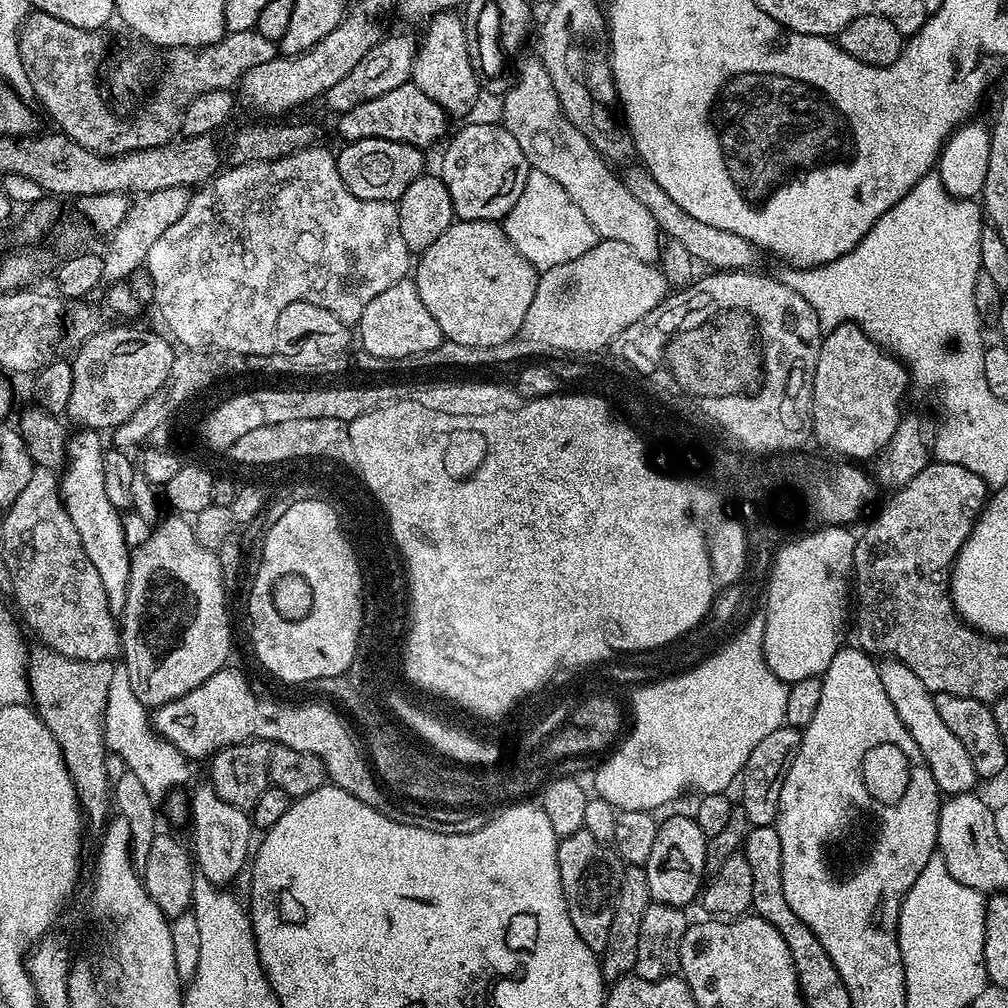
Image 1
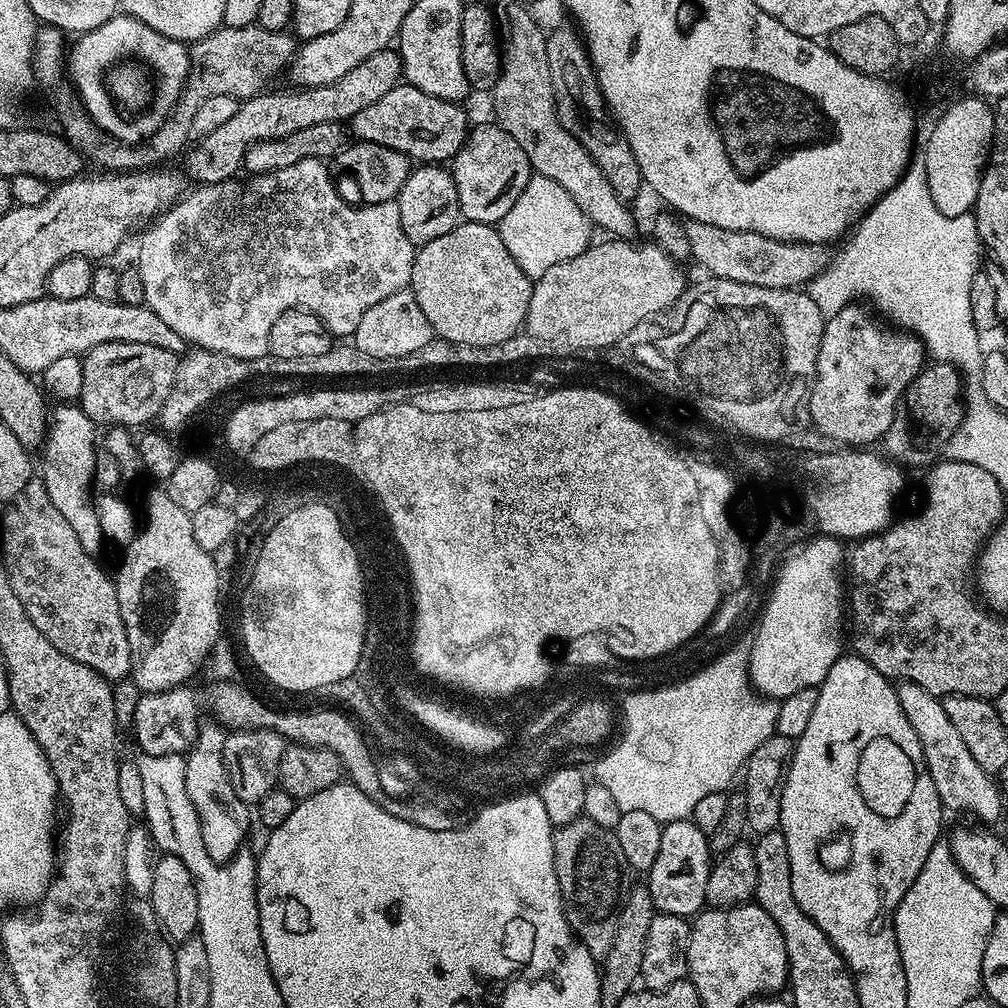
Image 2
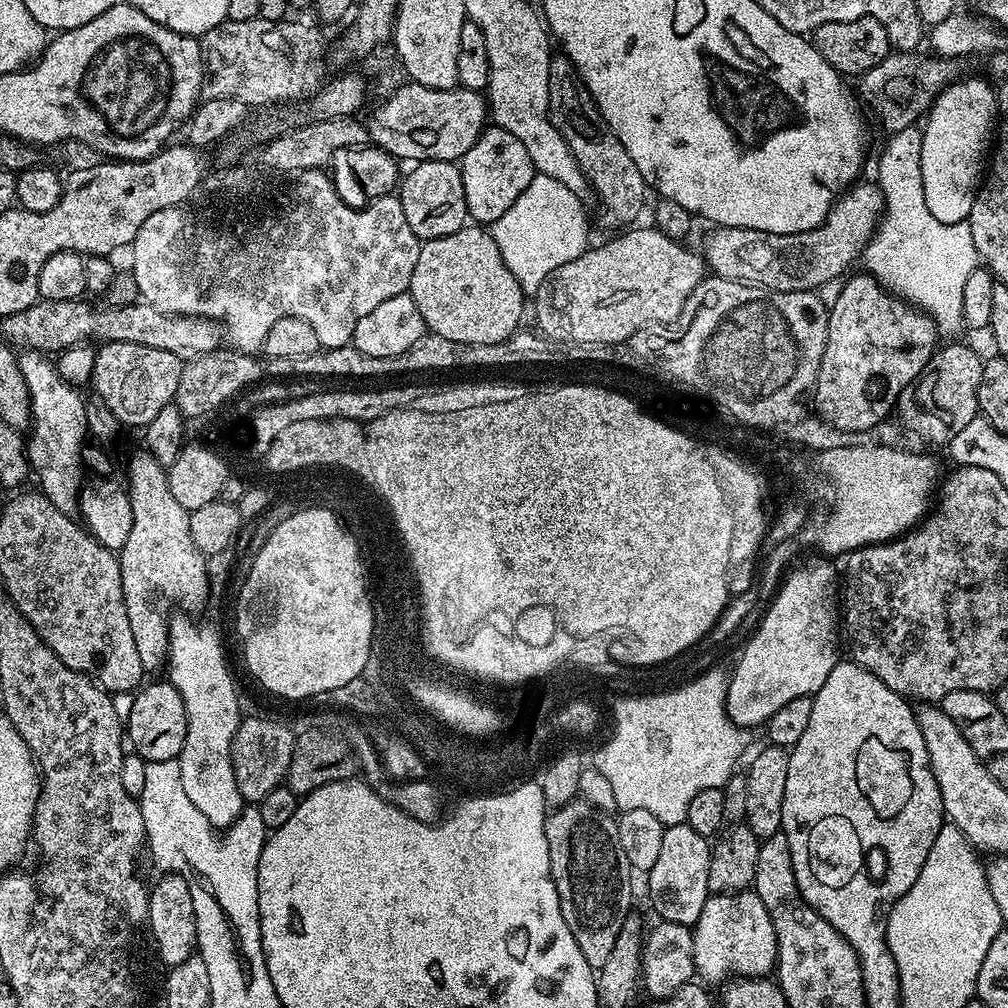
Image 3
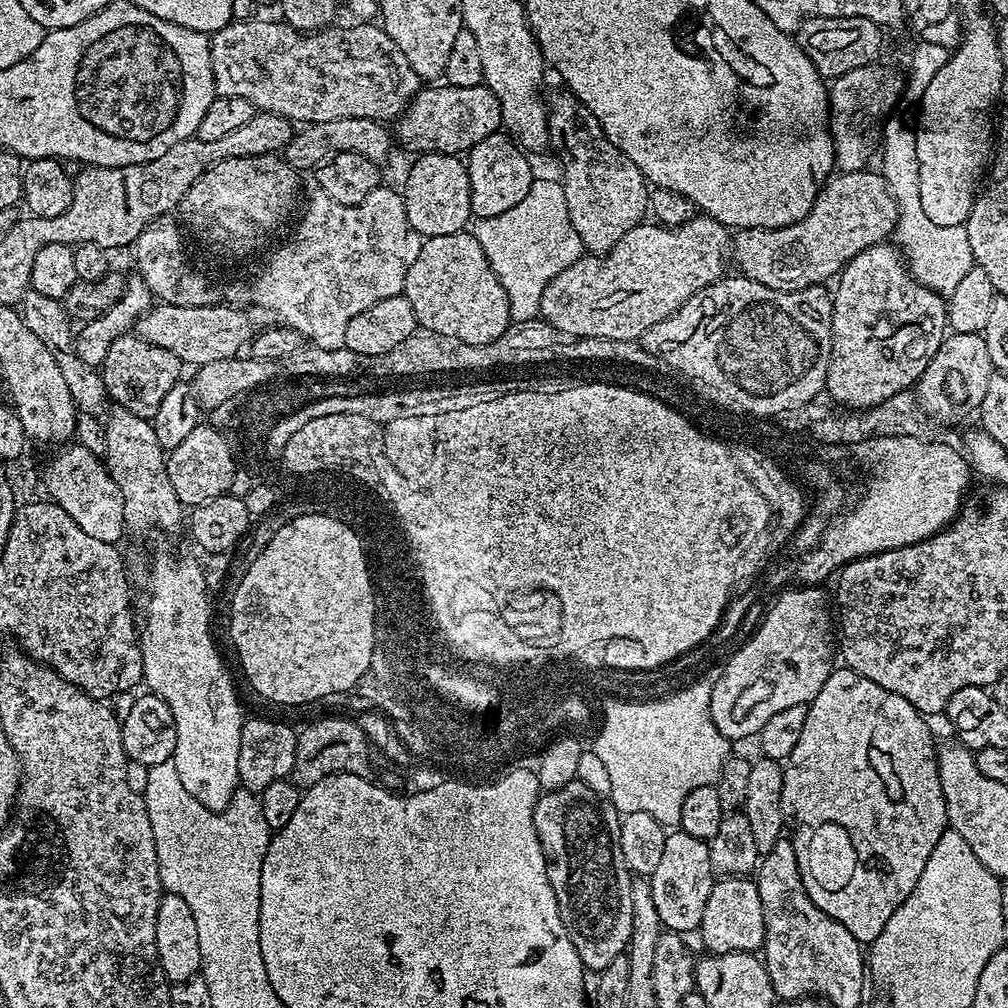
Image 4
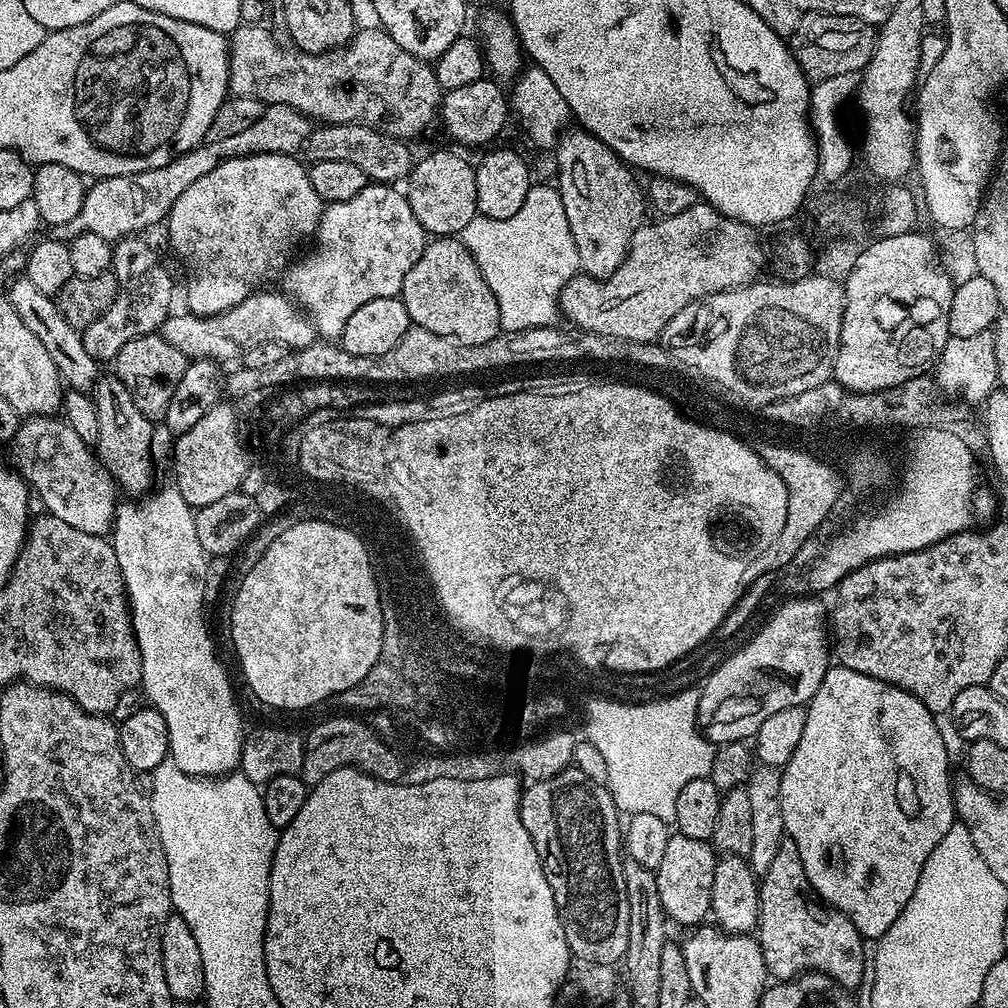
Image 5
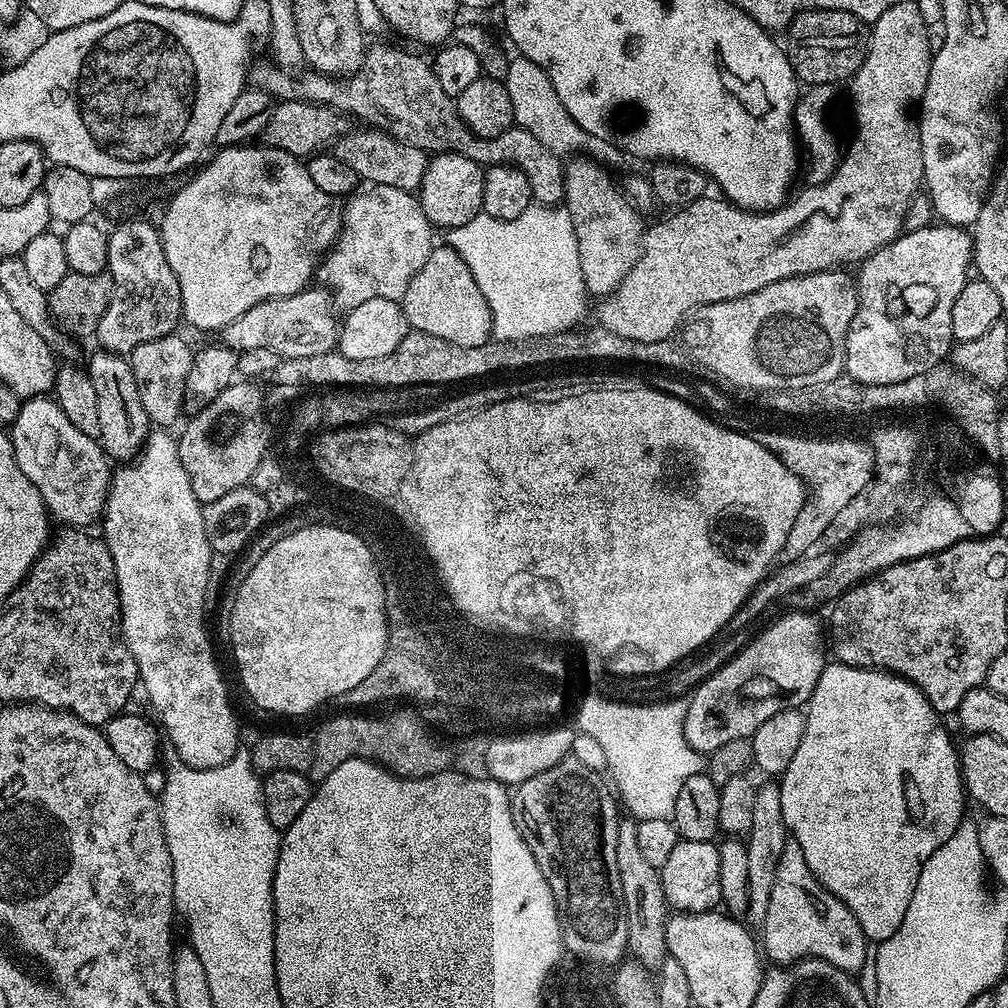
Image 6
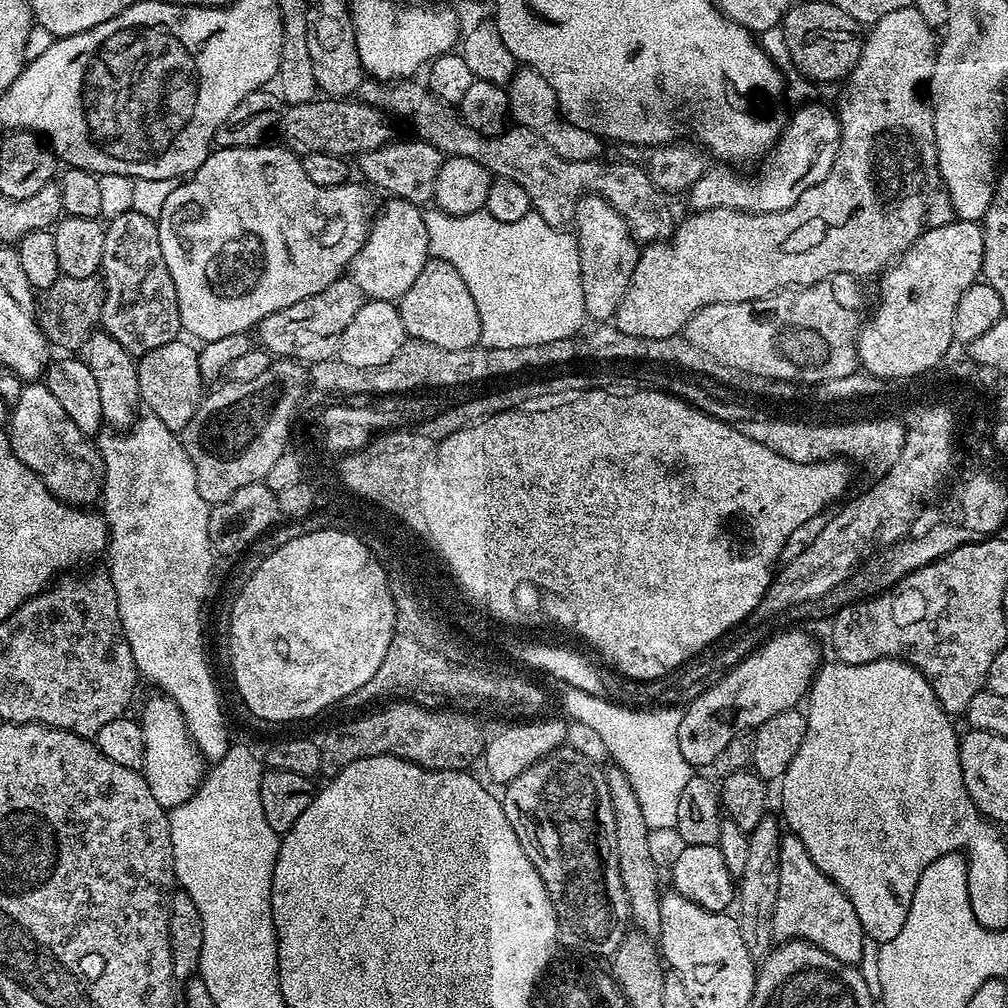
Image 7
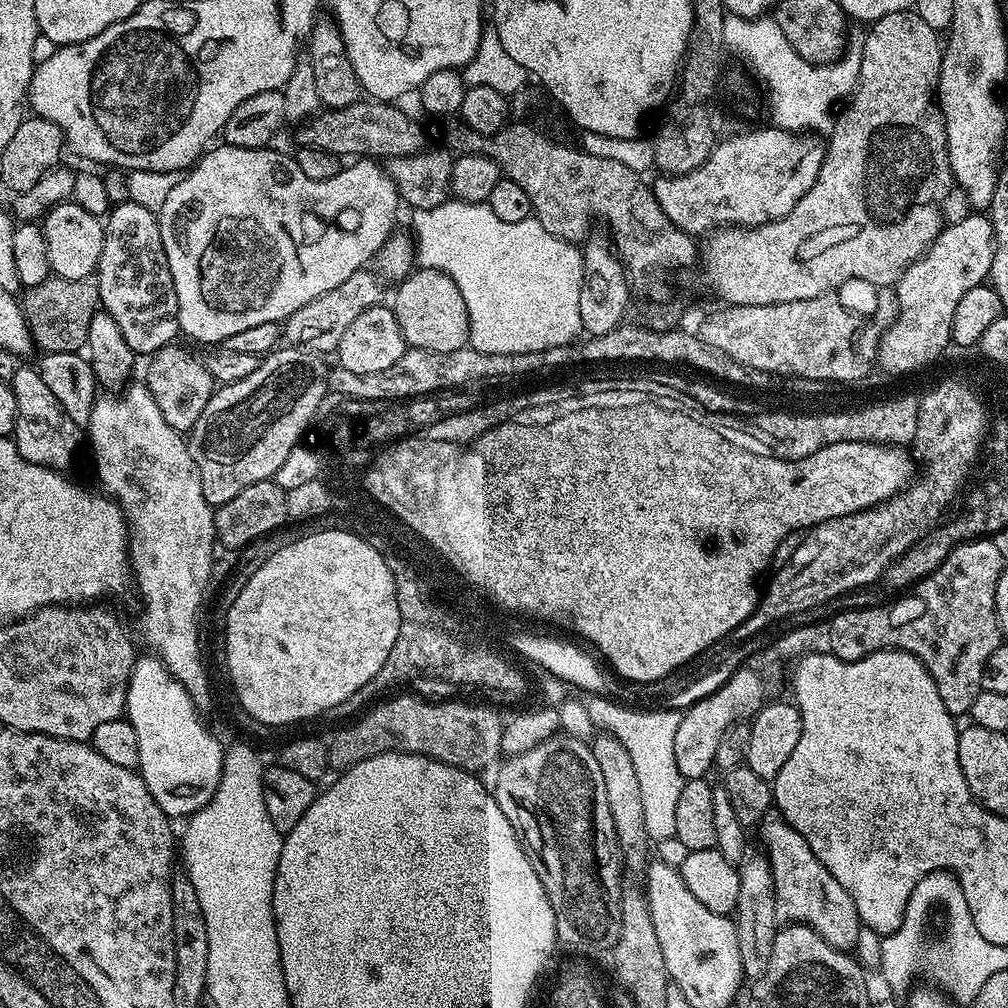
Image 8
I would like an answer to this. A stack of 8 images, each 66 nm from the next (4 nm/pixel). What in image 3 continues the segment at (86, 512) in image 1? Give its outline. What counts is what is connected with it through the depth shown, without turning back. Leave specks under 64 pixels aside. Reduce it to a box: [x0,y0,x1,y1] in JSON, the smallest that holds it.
[18,350,89,516]

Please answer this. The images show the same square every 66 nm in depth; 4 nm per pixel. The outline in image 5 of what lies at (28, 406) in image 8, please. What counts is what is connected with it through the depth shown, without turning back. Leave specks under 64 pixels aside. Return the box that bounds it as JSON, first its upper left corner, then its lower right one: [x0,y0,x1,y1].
[14,415,118,537]

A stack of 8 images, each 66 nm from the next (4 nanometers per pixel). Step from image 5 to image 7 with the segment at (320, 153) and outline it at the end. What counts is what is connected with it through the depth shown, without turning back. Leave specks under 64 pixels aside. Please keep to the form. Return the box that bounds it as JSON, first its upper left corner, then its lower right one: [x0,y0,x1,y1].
[358,138,445,206]

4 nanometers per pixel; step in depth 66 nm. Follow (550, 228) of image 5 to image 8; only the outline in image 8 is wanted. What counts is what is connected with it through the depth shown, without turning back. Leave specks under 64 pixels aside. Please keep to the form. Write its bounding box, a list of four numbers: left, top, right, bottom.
[411,198,584,354]

